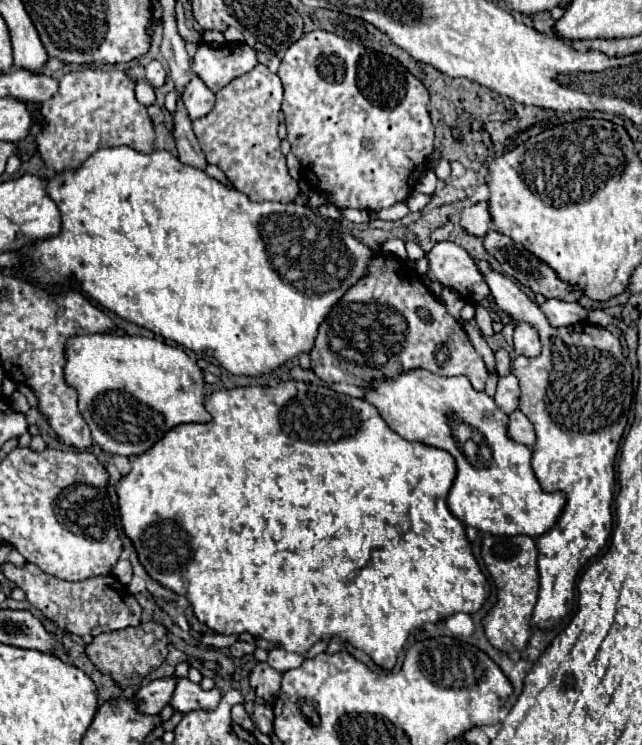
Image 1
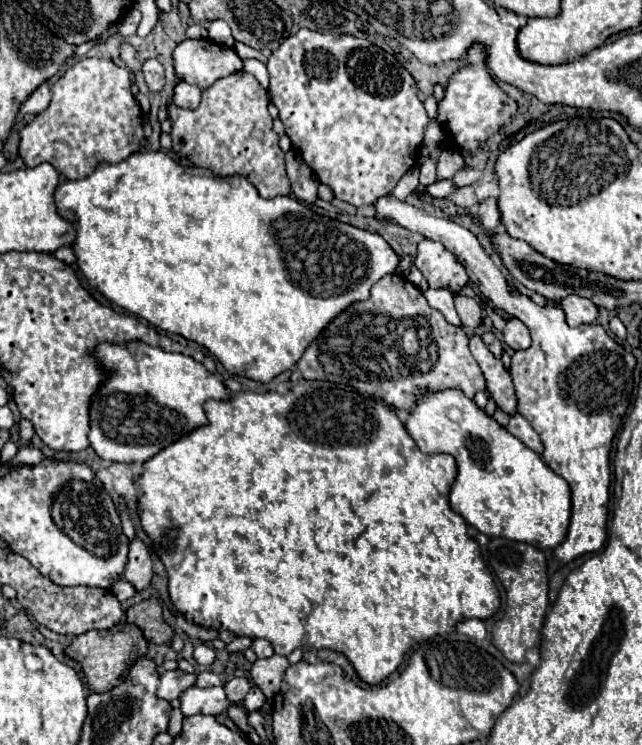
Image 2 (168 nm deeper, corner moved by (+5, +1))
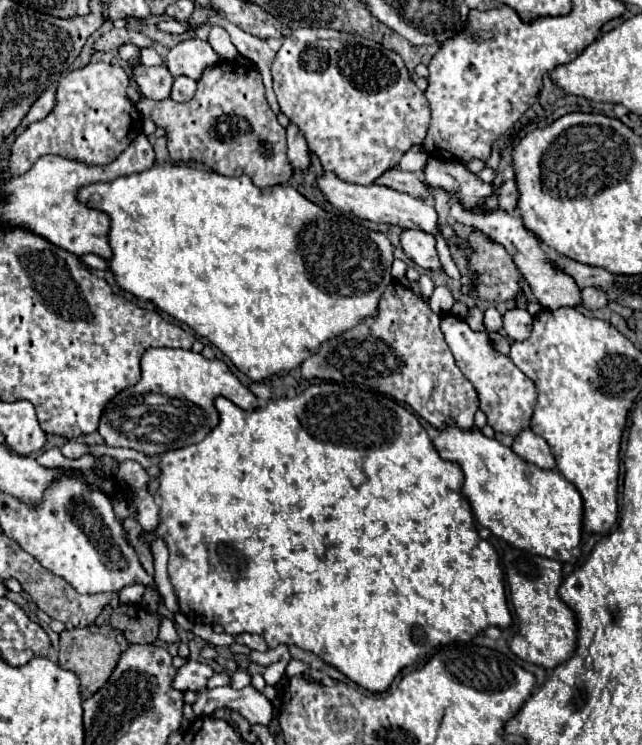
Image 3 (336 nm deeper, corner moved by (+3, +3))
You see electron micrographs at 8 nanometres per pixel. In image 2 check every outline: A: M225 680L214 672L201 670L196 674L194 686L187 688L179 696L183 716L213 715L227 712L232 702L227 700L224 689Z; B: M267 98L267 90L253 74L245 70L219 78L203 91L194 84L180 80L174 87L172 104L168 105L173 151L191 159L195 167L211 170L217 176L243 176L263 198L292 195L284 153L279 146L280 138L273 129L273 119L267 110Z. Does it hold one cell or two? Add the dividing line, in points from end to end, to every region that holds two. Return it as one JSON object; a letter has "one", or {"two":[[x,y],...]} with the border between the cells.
{"A":{"two":[[194,686],[209,686],[223,686]]},"B":{"two":[[202,91],[201,99],[195,108],[178,107],[172,102]]}}

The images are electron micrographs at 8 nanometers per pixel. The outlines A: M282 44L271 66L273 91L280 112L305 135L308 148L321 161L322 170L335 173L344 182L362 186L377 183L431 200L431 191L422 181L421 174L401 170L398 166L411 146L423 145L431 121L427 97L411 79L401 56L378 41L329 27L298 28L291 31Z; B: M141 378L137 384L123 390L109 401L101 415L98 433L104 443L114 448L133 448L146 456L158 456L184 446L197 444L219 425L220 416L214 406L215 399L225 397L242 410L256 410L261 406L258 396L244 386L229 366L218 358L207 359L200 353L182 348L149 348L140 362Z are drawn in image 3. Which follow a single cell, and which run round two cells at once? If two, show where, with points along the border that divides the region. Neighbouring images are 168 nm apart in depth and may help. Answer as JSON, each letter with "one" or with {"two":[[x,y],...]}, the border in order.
{"A":{"two":[[397,165],[387,169],[378,176],[375,179],[376,182]]},"B":"one"}

